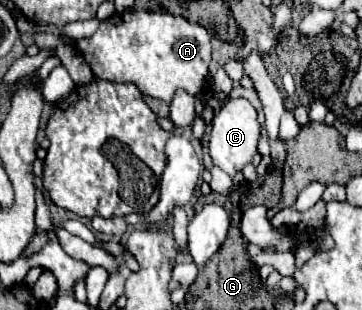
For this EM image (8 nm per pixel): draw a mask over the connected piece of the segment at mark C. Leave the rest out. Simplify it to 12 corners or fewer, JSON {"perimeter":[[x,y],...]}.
{"perimeter":[[247,99],[213,119],[213,165],[233,177],[257,153],[259,123]]}

